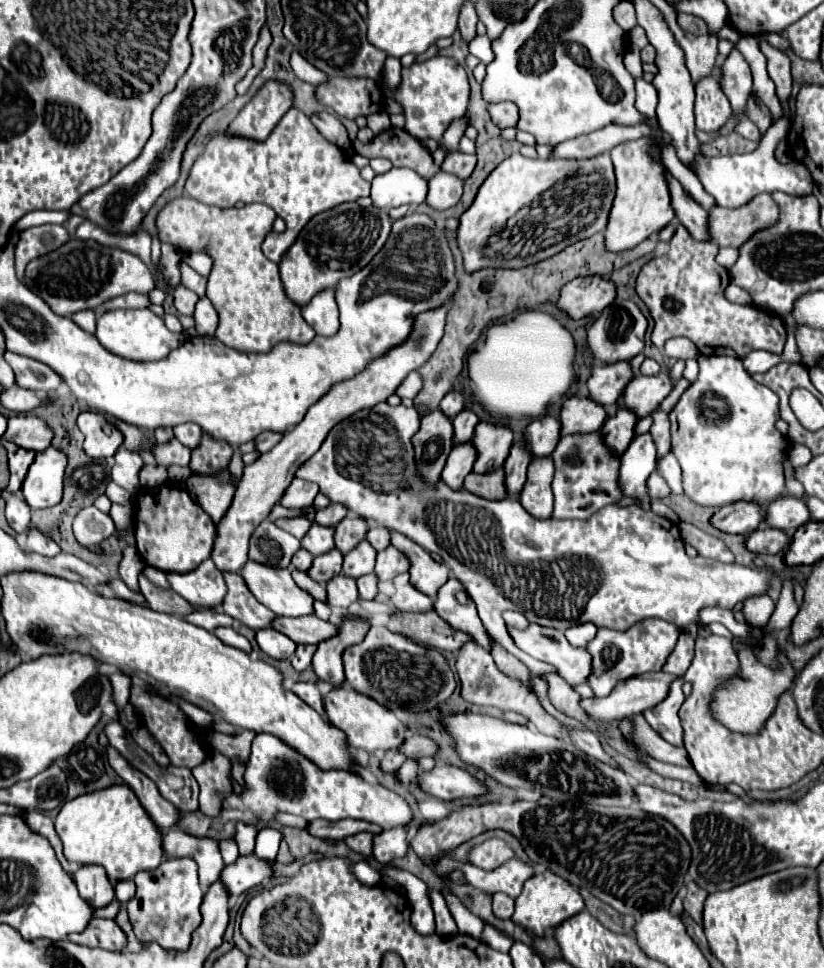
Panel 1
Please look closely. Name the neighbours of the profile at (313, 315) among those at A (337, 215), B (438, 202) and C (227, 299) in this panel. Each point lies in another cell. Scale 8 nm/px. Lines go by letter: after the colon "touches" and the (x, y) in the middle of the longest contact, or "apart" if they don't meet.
A: touches (317, 293)
B: apart
C: touches (308, 322)

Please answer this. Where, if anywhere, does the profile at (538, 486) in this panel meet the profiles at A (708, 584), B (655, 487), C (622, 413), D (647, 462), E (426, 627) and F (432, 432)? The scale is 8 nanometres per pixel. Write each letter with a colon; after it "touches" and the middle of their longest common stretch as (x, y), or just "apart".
A: touches (530, 513)
B: apart
C: apart
D: apart
E: apart
F: apart

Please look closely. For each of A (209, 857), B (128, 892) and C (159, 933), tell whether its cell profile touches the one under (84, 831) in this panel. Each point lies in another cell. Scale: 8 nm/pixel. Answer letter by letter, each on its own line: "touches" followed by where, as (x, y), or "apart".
A: touches (162, 846)
B: touches (123, 880)
C: touches (147, 870)

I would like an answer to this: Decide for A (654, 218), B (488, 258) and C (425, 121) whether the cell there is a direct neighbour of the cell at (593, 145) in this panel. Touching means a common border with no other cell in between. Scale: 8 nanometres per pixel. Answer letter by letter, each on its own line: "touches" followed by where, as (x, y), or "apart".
A: touches (631, 140)
B: touches (590, 157)
C: apart

